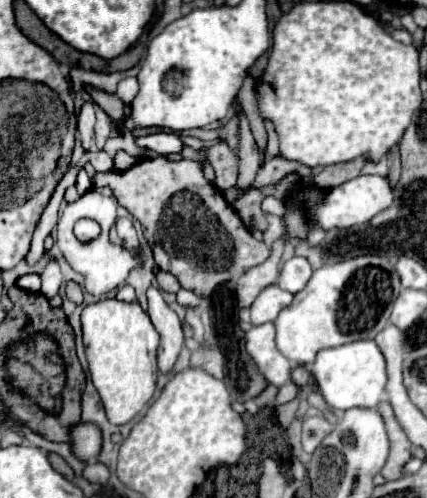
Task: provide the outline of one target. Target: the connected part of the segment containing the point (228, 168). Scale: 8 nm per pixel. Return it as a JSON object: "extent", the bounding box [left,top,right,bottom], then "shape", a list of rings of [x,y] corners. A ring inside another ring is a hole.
{"extent":[207,142,237,190],"shape":[[[219,142],[219,144],[211,146],[209,154],[207,154],[207,160],[215,168],[215,176],[217,176],[217,182],[221,184],[221,190],[227,190],[227,188],[235,186],[237,154],[225,142]]]}

